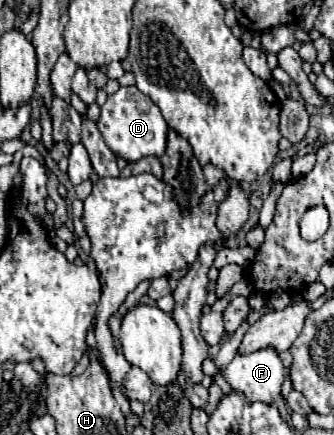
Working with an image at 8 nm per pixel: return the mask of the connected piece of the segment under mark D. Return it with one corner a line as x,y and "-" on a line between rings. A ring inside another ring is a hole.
135,85
121,87
117,93
109,95
105,105
101,107
101,117
97,119
97,127
111,151
117,157
123,157
129,163
135,163
147,155
161,157
167,147
167,133
169,127
155,103
147,99

